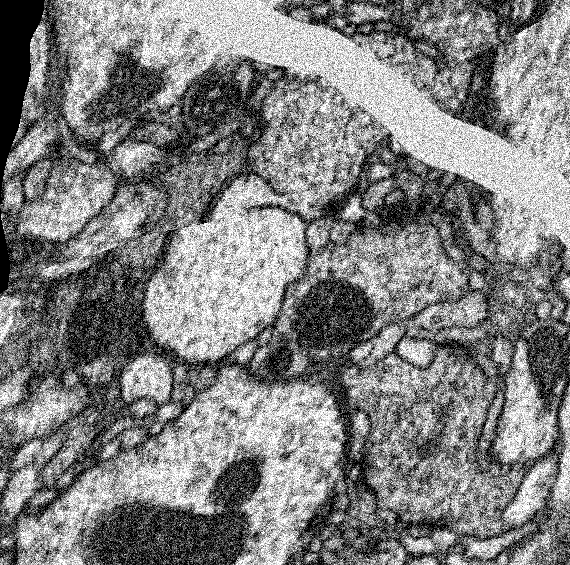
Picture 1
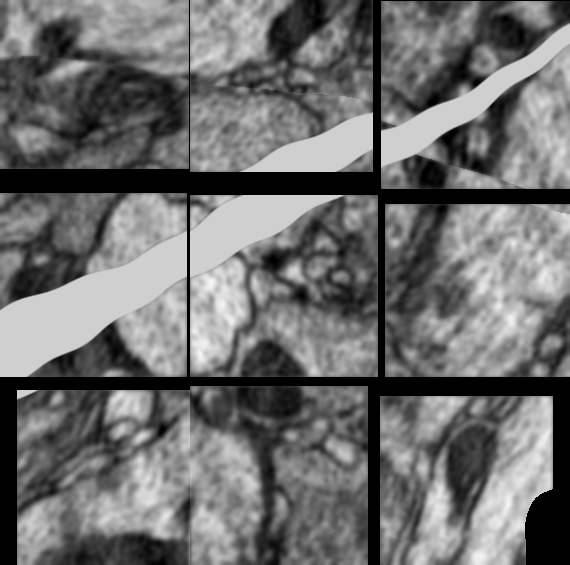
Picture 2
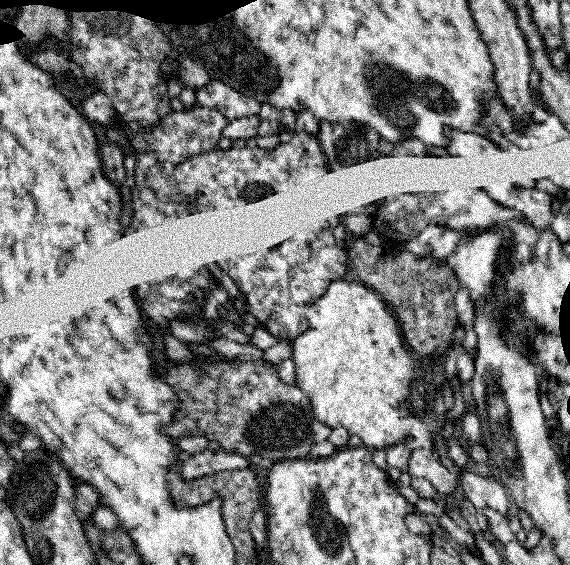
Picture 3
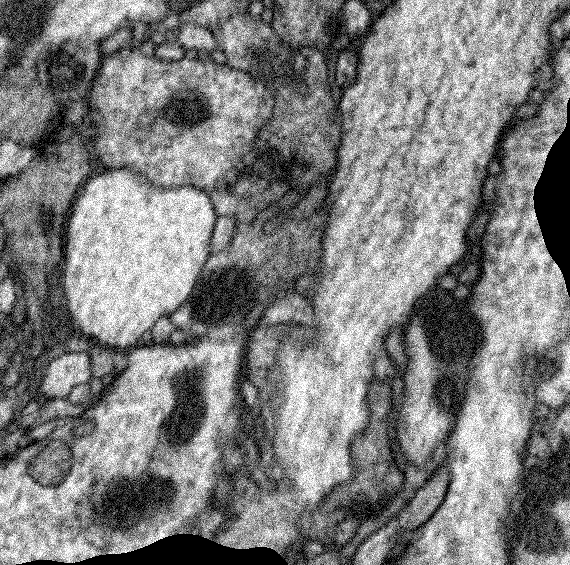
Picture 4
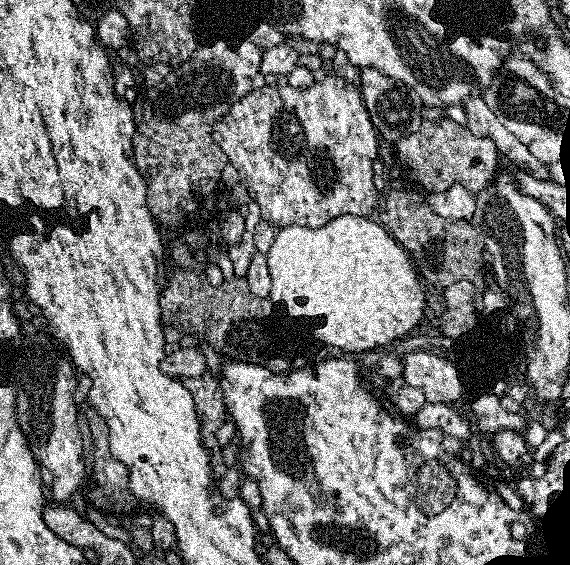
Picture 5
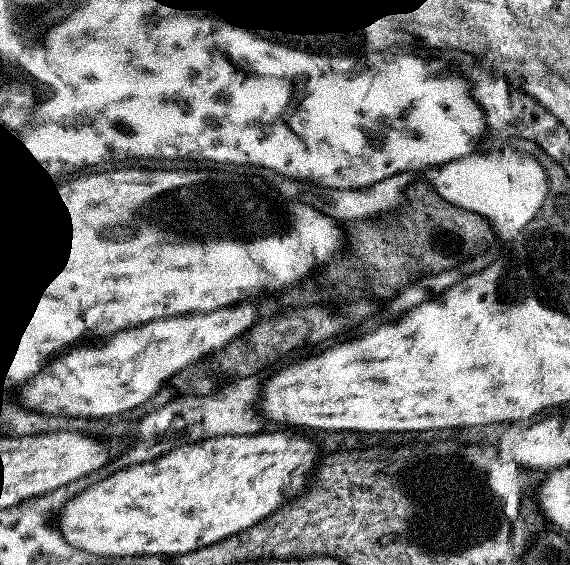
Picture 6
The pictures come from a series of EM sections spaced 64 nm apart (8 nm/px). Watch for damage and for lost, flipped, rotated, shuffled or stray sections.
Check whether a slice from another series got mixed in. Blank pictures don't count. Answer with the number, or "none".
6

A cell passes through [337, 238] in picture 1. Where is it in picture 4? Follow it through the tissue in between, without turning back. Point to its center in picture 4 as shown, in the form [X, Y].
[224, 202]

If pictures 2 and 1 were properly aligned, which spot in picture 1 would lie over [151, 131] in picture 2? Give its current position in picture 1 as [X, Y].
[241, 138]

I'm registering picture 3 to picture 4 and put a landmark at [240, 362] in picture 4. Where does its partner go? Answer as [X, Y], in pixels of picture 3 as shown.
[266, 489]

